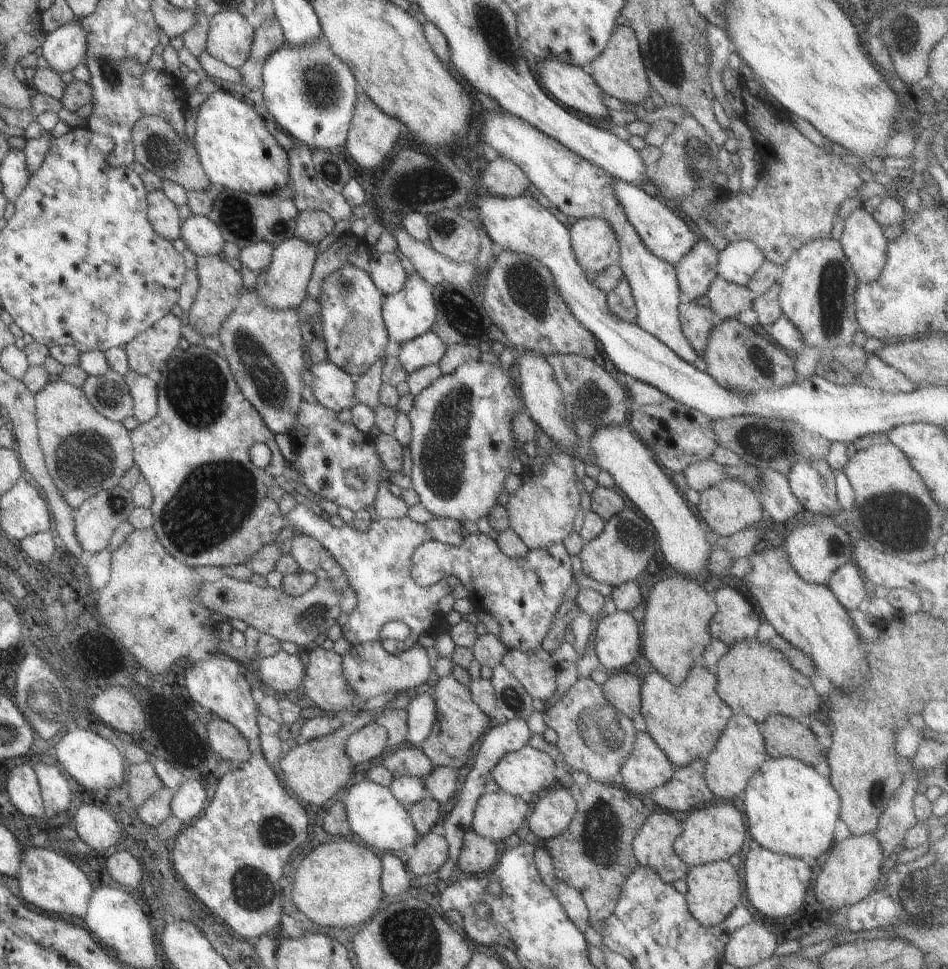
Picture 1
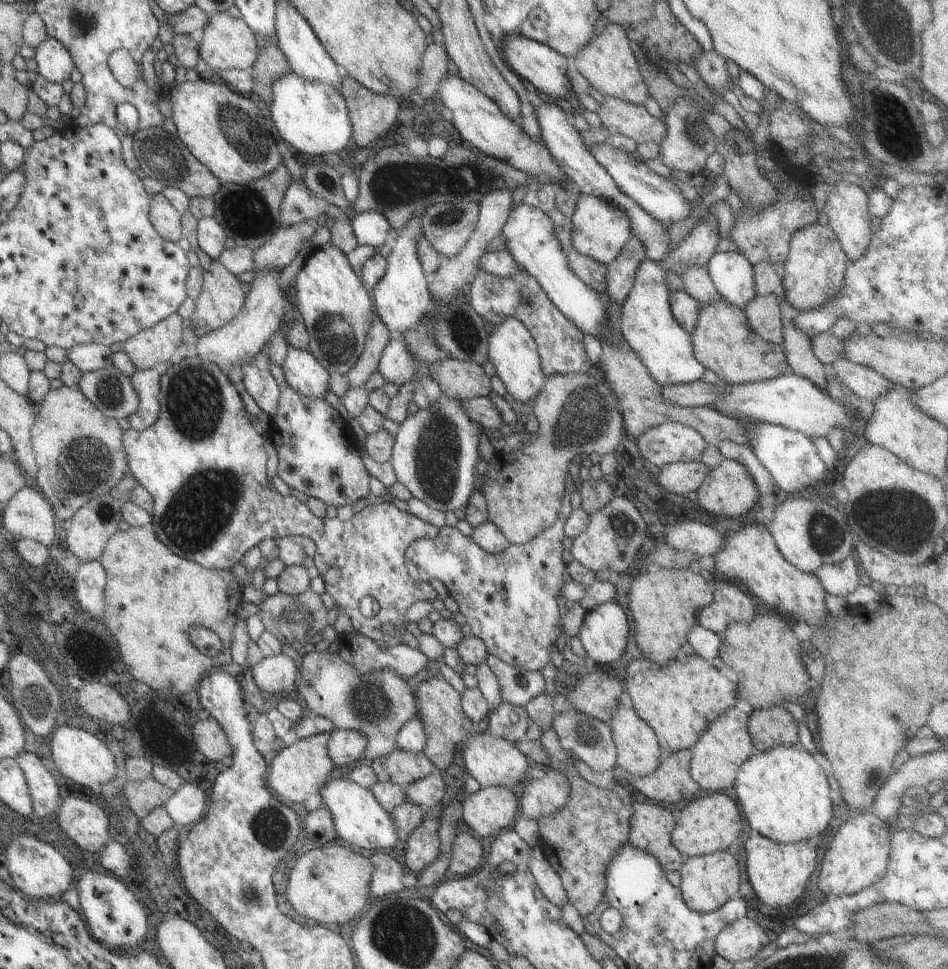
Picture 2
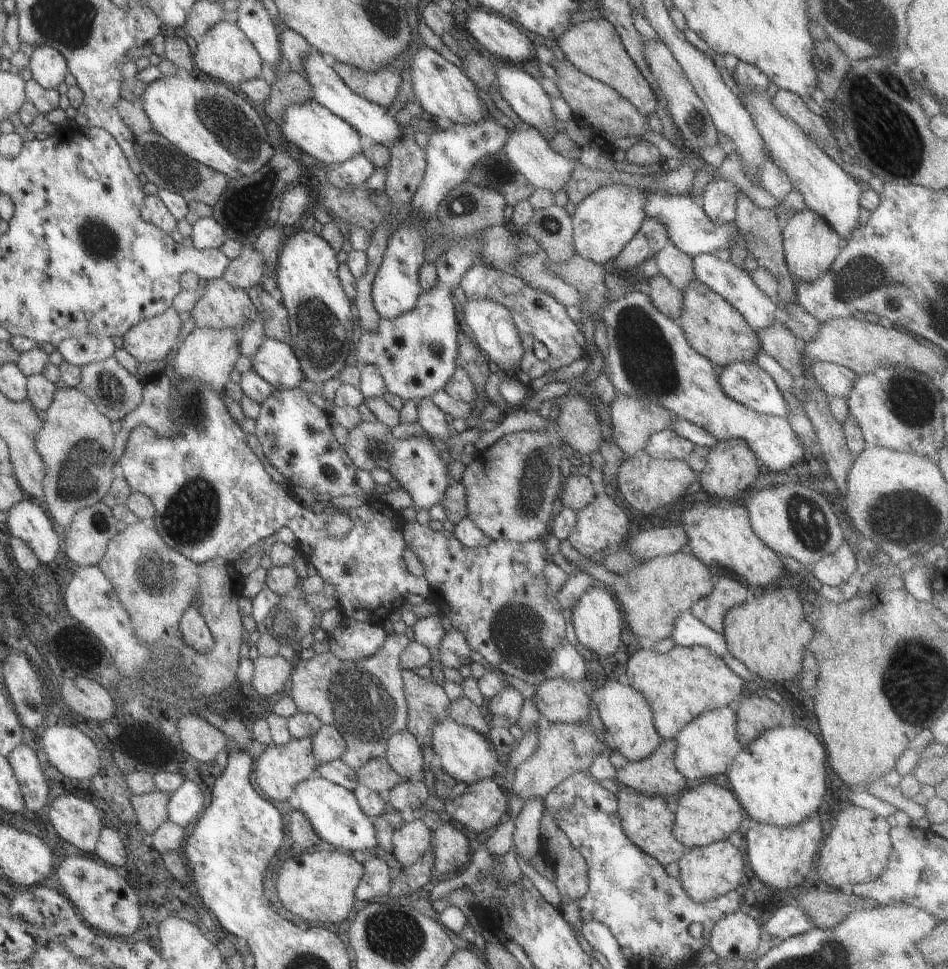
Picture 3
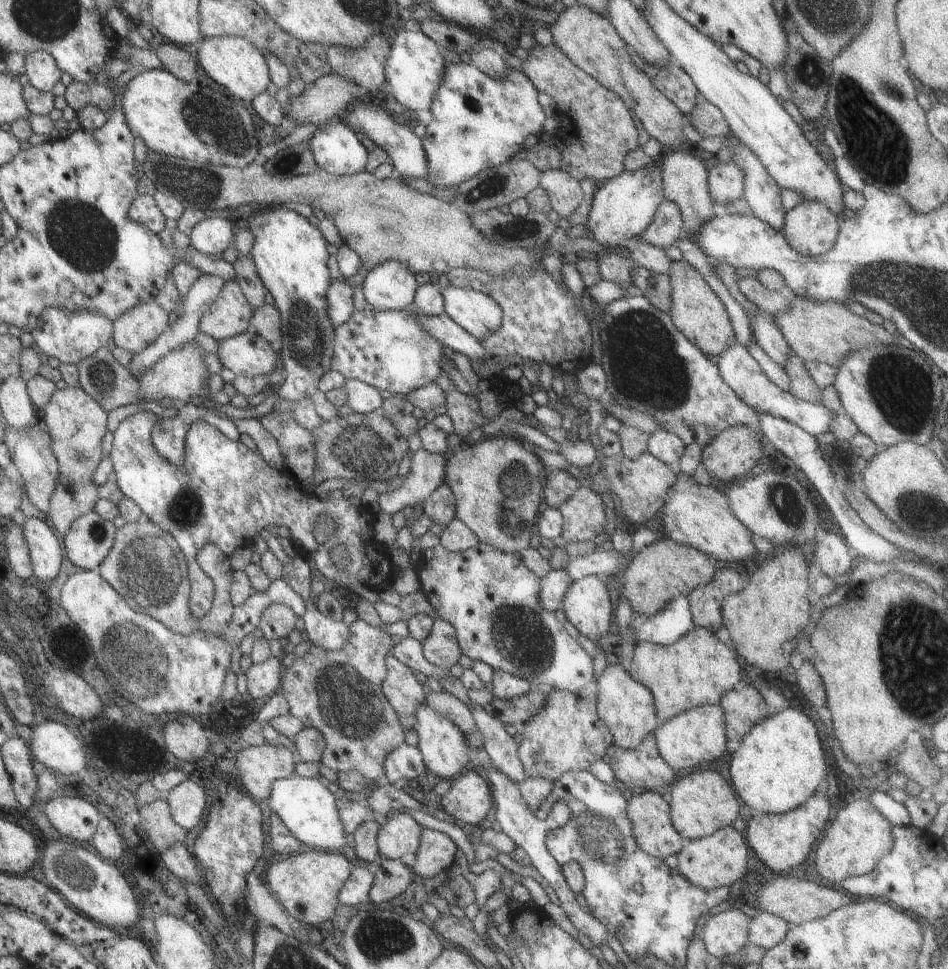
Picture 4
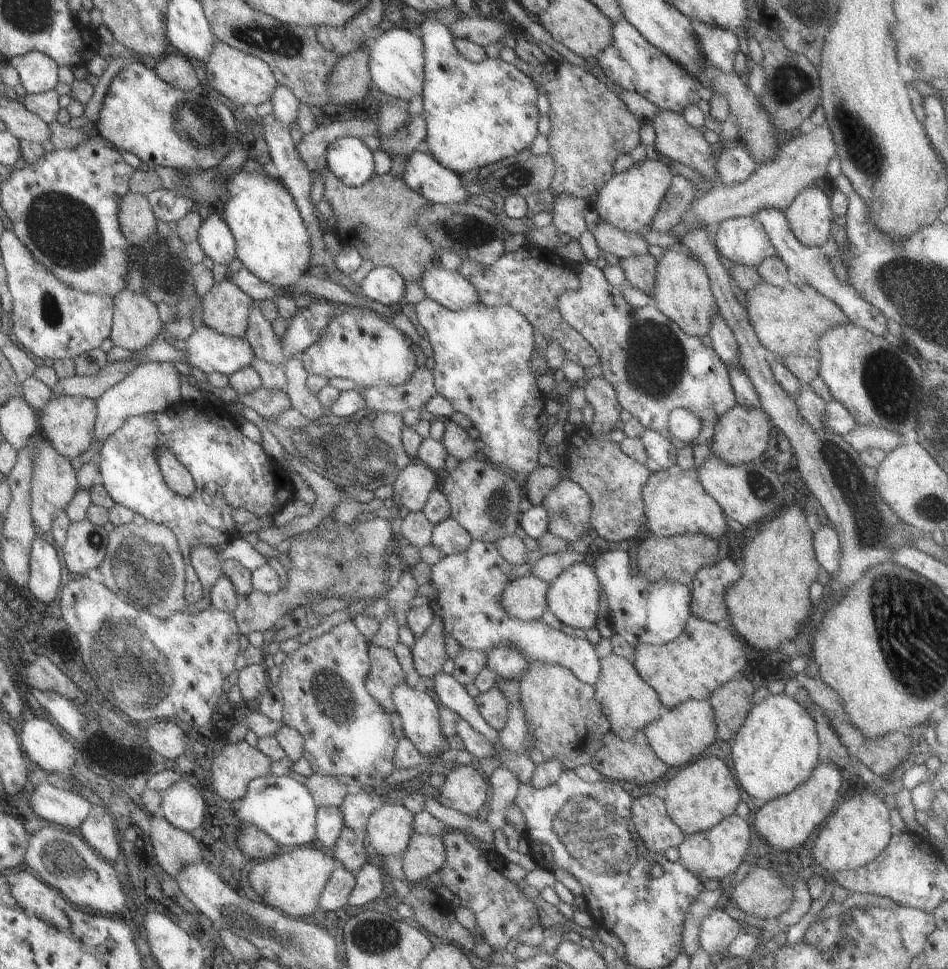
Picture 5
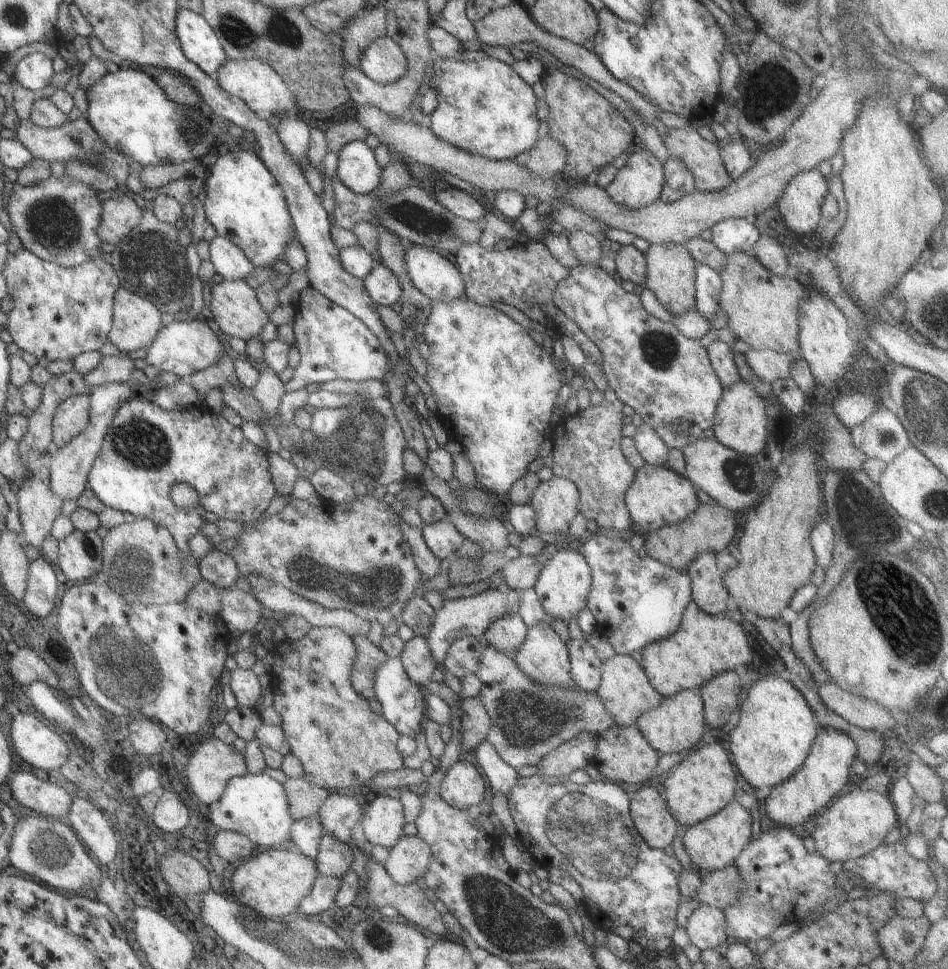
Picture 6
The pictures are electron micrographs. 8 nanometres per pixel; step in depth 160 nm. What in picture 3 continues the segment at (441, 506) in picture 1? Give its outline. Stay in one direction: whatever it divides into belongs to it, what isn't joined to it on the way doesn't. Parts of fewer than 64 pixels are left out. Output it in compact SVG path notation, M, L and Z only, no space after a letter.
M425 433L421 436L392 440L386 470L403 490L407 490L415 509L428 510L433 504L439 503L446 490L455 483L447 473L445 462L448 459L442 453L445 446L446 442L435 442Z

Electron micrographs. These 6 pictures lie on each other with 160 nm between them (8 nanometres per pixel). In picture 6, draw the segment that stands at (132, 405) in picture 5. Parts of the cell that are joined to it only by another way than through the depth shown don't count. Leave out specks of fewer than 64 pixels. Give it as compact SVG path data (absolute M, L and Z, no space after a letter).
M129 379L126 381L110 382L96 386L88 395L88 423L86 427L77 435L74 436L67 444L61 448L49 449L49 466L48 477L50 480L50 489L54 495L57 495L63 500L71 500L79 496L81 491L85 488L86 478L95 460L99 454L101 445L103 444L104 436L109 428L115 411L118 410L119 405L126 399L139 398L142 401L151 401L153 398L152 388L154 384L150 382L149 385L133 382Z

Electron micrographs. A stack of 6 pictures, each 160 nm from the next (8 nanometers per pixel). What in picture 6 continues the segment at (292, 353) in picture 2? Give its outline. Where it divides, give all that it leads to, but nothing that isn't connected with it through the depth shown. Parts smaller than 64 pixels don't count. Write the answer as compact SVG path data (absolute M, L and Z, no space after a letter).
M196 318L192 321L171 321L167 326L162 326L156 332L151 344L146 346L147 353L140 365L151 364L160 372L172 372L177 376L188 378L196 370L210 367L222 357L227 356L225 348L217 339L217 336L206 325L205 318Z

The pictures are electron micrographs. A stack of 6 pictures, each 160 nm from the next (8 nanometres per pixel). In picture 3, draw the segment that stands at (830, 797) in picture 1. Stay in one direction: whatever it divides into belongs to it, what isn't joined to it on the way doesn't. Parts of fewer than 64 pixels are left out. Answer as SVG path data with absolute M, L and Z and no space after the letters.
M787 721L746 744L725 775L739 804L757 823L791 827L821 810L825 798L825 751L815 736Z

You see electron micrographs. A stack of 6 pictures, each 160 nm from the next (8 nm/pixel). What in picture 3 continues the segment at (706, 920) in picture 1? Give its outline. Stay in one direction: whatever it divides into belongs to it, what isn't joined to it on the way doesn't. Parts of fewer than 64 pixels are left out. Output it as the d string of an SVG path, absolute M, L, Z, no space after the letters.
M717 841L702 847L691 847L676 860L679 868L677 878L687 896L698 903L711 901L733 891L739 884L743 874L743 856L729 841Z

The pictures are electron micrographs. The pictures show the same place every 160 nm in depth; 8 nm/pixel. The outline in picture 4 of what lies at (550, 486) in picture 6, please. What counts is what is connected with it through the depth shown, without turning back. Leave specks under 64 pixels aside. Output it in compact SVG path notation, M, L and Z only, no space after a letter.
M580 487L558 507L562 514L562 531L559 539L563 542L591 542L605 528L605 505L601 497L589 487Z

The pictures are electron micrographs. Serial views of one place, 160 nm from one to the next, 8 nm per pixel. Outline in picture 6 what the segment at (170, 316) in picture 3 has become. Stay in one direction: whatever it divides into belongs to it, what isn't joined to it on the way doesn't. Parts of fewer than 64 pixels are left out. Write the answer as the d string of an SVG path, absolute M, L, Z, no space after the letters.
M119 288L112 300L112 323L107 340L121 353L145 348L162 327L160 313L150 300Z

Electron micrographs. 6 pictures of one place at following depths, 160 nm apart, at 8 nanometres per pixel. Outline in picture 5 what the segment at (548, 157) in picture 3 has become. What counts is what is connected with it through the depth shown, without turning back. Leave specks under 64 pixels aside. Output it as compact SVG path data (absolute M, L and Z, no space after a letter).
M556 194L550 210L552 225L561 236L567 234L569 240L578 240L580 234L586 230L583 212L586 210L585 200L575 200L565 194Z

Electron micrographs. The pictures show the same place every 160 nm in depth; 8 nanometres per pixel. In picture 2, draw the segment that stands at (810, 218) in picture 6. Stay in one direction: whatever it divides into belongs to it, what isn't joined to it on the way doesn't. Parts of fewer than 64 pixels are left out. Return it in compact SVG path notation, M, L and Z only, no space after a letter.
M807 225L795 231L782 262L780 286L786 303L797 312L818 309L836 296L842 286L844 268L849 264L836 236L827 225Z

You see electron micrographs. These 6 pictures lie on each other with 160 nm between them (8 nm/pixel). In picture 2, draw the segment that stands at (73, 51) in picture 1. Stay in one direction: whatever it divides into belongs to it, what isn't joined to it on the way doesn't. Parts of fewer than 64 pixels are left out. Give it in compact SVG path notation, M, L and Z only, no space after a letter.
M51 37L45 38L35 47L33 60L37 65L36 73L54 83L67 80L74 66L69 51L58 40Z

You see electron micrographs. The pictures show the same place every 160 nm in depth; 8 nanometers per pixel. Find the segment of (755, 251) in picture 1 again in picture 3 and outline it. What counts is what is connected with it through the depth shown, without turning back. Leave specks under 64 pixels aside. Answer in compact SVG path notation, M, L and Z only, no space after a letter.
M701 253L691 259L695 279L705 287L712 290L716 295L724 298L739 314L743 320L747 321L749 327L753 330L762 329L771 321L774 321L776 304L769 300L766 294L763 294L751 280L750 273L741 267L735 266L731 261L717 259L714 254Z

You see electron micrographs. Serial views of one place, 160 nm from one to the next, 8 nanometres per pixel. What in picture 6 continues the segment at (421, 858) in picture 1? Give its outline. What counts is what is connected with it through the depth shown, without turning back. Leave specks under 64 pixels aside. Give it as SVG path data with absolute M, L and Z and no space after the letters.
M387 795L375 796L367 806L363 806L360 822L365 840L390 849L402 835L405 824L401 803Z

